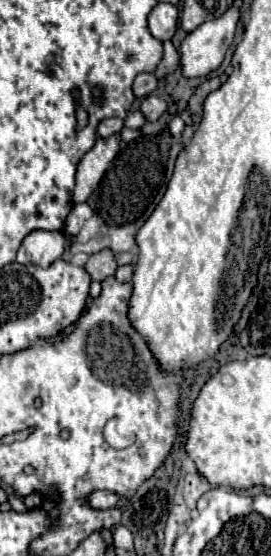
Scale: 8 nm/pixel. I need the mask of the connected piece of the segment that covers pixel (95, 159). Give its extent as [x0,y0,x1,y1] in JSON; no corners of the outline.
[73,135,119,203]

